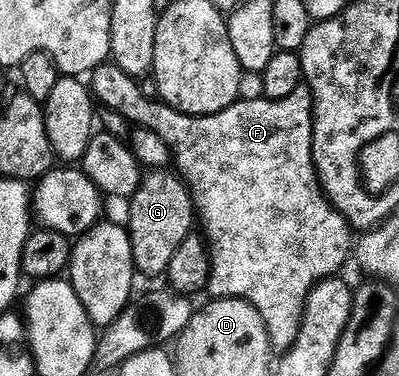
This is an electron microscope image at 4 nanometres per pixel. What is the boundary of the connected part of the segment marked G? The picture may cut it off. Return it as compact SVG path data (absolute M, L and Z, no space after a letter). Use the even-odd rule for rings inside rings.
M156 169L145 174L139 189L128 203L130 207L126 227L131 239L136 269L141 276L163 276L175 253L191 234L191 227L194 227L196 221L191 190L175 172L168 171Z

